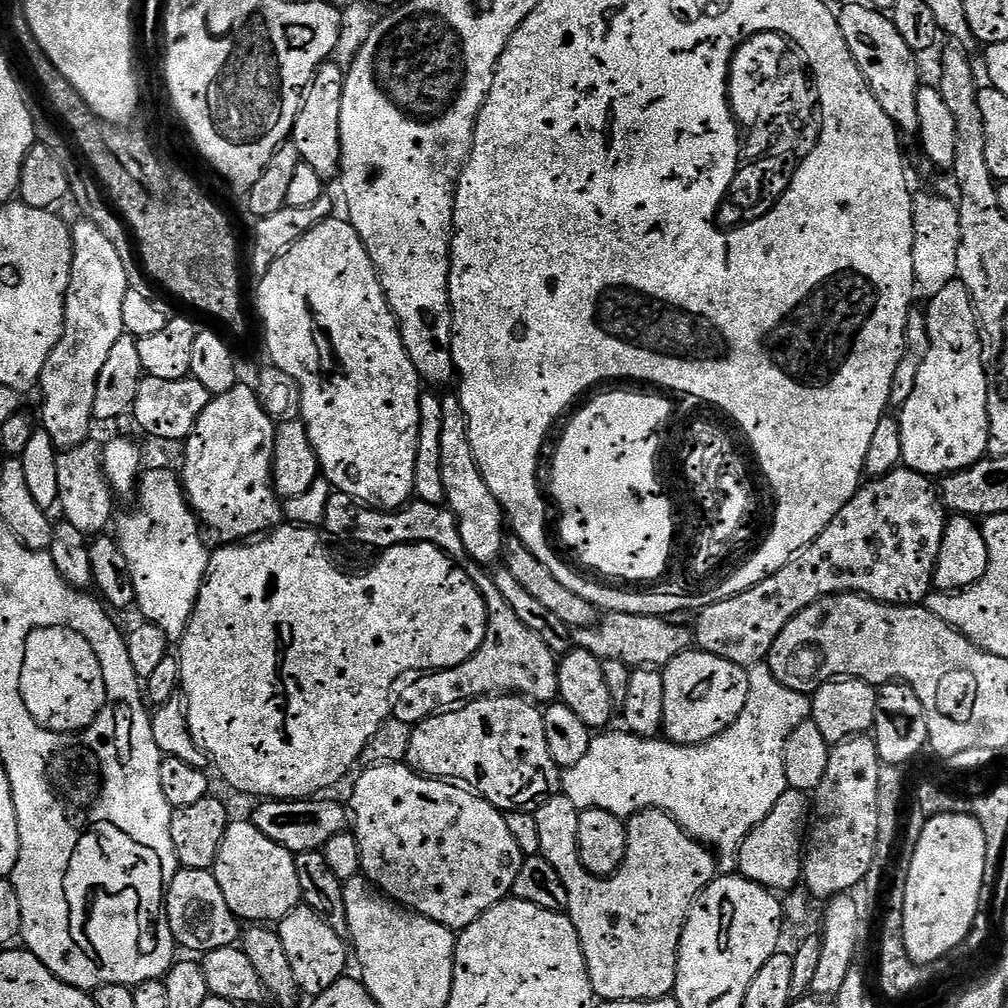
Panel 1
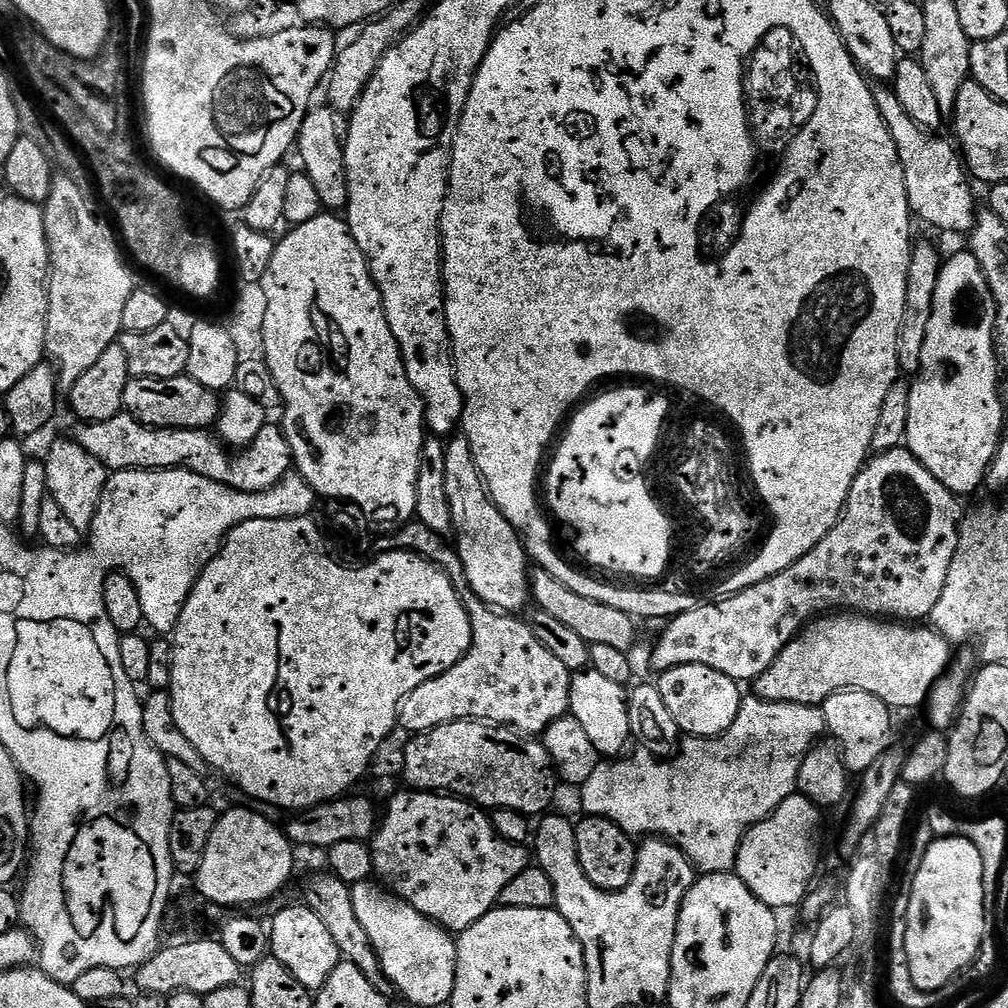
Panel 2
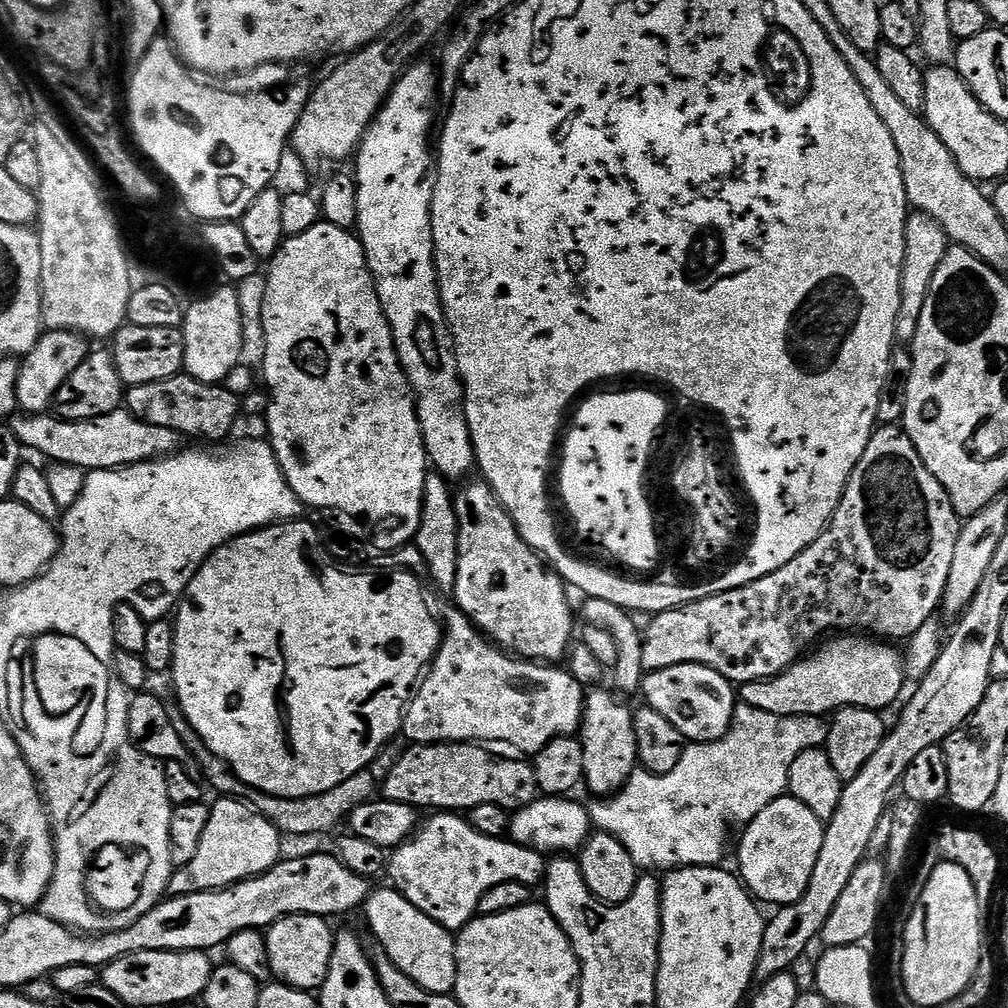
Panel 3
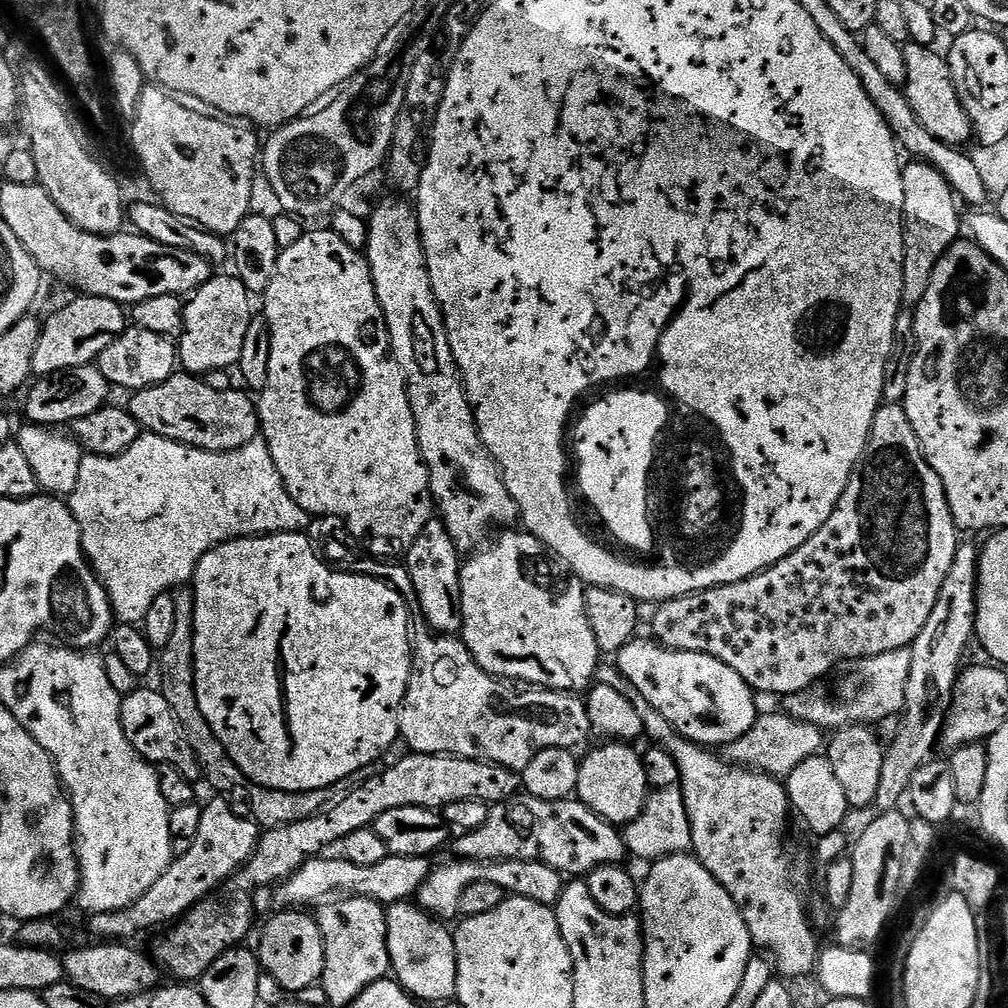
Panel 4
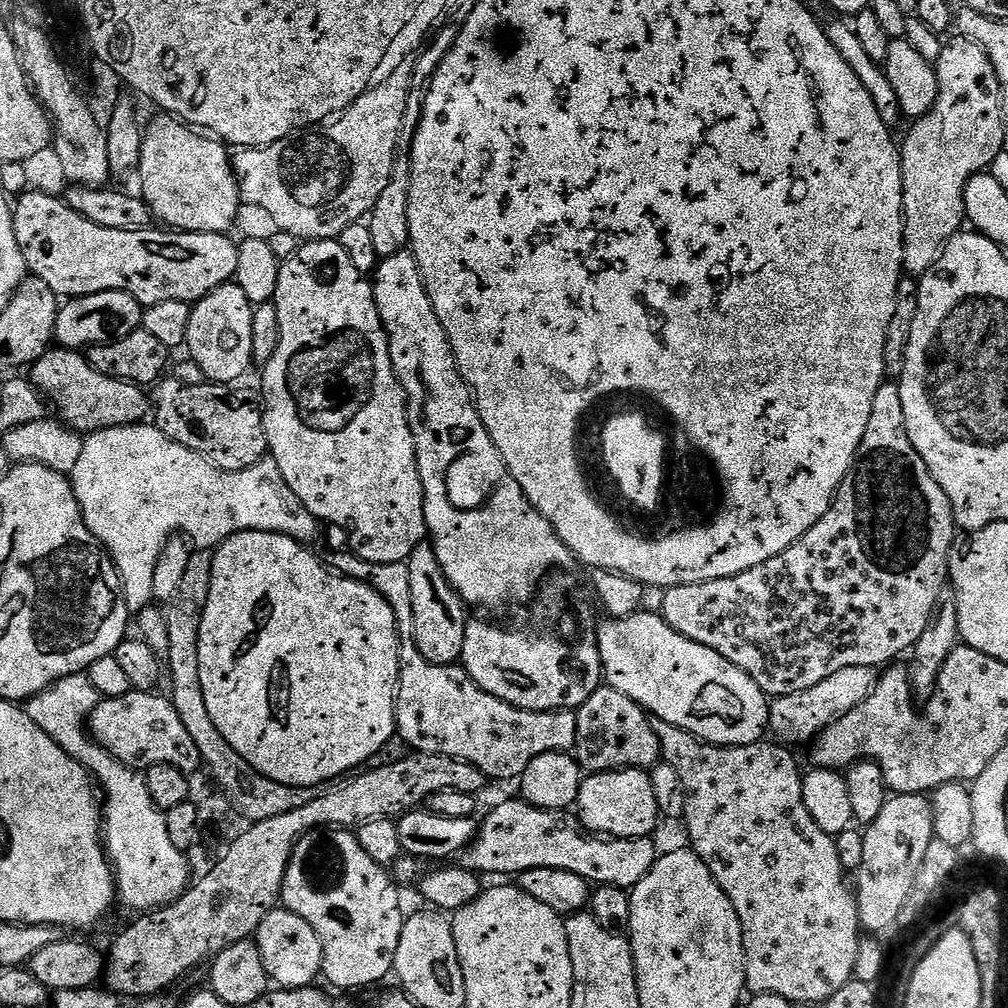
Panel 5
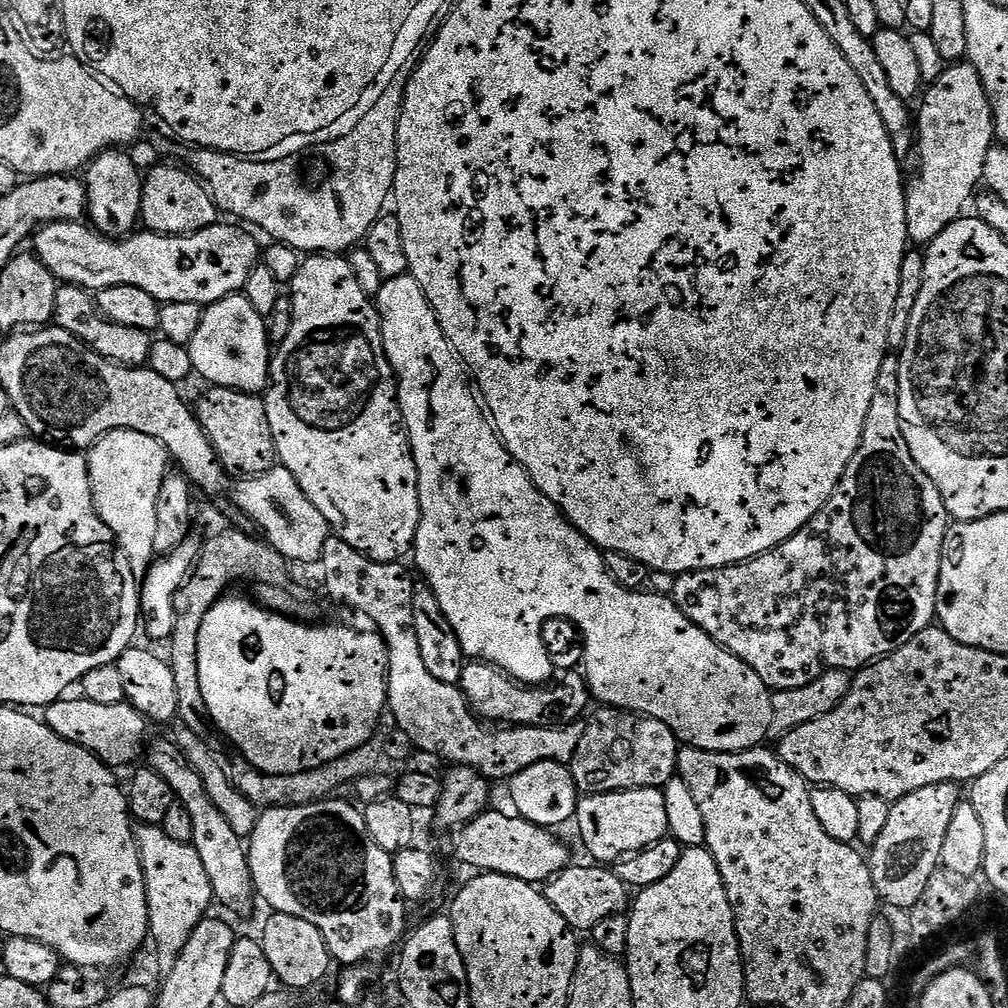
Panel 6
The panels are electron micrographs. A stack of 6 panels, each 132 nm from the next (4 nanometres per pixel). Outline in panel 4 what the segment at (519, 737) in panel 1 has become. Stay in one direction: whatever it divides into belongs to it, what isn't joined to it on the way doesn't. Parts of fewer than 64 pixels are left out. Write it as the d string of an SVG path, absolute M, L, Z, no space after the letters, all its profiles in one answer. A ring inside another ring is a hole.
M412 752L402 758L398 766L377 771L369 780L360 780L357 785L357 788L345 791L335 804L325 808L318 816L267 829L252 851L248 863L230 881L230 887L240 893L225 904L201 902L175 921L156 944L154 959L157 965L177 981L199 981L206 970L210 970L210 966L214 966L214 962L222 958L222 954L247 941L244 939L252 928L252 904L244 892L256 892L259 888L271 889L287 880L307 860L317 859L321 854L332 850L335 844L337 847L346 838L346 834L373 827L376 820L386 814L386 810L398 810L406 806L443 810L450 802L471 800L489 806L501 804L503 800L508 800L521 791L522 780L517 773L500 764L492 764L489 760L467 760L461 756Z

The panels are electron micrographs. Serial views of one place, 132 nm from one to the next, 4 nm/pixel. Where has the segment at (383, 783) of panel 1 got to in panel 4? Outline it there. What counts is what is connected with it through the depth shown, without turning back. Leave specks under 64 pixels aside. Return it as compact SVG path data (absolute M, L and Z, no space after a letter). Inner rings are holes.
M451 858L445 864L440 864L429 871L426 882L418 893L419 907L429 916L441 921L455 921L460 916L460 899L462 894L474 882L494 882L494 886L502 886L506 894L530 898L539 904L554 906L560 901L560 895L566 883L565 877L550 866L542 862L529 860L498 860L495 862L481 862L478 860L461 860Z

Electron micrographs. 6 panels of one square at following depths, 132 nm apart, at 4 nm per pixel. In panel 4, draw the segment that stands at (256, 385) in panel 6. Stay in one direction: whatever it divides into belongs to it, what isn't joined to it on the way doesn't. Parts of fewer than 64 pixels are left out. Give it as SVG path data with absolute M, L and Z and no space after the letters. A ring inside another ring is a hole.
M235 274L213 275L191 293L184 306L184 332L178 337L178 360L185 373L203 374L239 365L242 346L246 343L246 330L250 330L254 318L252 300L246 286Z

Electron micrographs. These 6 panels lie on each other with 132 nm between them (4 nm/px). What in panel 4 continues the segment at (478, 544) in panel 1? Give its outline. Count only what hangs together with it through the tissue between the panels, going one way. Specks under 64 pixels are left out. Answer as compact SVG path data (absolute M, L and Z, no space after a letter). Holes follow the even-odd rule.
M516 530L501 531L504 533L497 540L489 539L473 551L477 552L469 560L467 557L463 561L460 570L460 632L464 645L470 650L476 664L491 676L500 676L503 680L514 680L537 688L583 693L593 687L596 671L602 663L598 638L594 638L594 630L590 630L590 618L586 614L586 585L538 537L527 530L512 531Z

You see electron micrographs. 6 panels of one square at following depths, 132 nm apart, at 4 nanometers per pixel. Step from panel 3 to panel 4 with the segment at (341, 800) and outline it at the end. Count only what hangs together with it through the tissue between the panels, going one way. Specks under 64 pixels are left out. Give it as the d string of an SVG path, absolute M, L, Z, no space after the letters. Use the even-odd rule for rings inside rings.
M180 585L170 594L174 598L174 627L166 646L159 649L158 661L162 666L162 688L160 693L170 702L170 710L174 710L174 718L178 718L184 739L190 742L194 754L200 763L203 779L209 780L217 788L219 795L227 799L240 816L247 816L261 829L276 828L279 824L302 822L311 816L318 816L325 808L335 804L342 792L339 787L310 790L309 792L283 792L263 788L248 780L228 757L222 742L210 729L202 710L198 710L198 698L194 686L194 638L193 638L193 606L196 601L195 591L189 585Z

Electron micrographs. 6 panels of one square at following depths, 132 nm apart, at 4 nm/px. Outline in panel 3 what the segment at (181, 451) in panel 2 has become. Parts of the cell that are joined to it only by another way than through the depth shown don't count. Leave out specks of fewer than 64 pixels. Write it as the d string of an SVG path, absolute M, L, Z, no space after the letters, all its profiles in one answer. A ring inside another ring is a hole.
M117 410L89 420L61 420L55 414L20 412L12 417L10 427L27 451L29 448L45 456L52 464L69 464L83 469L85 473L144 464L148 460L173 455L182 448L179 432L139 420L127 410Z

